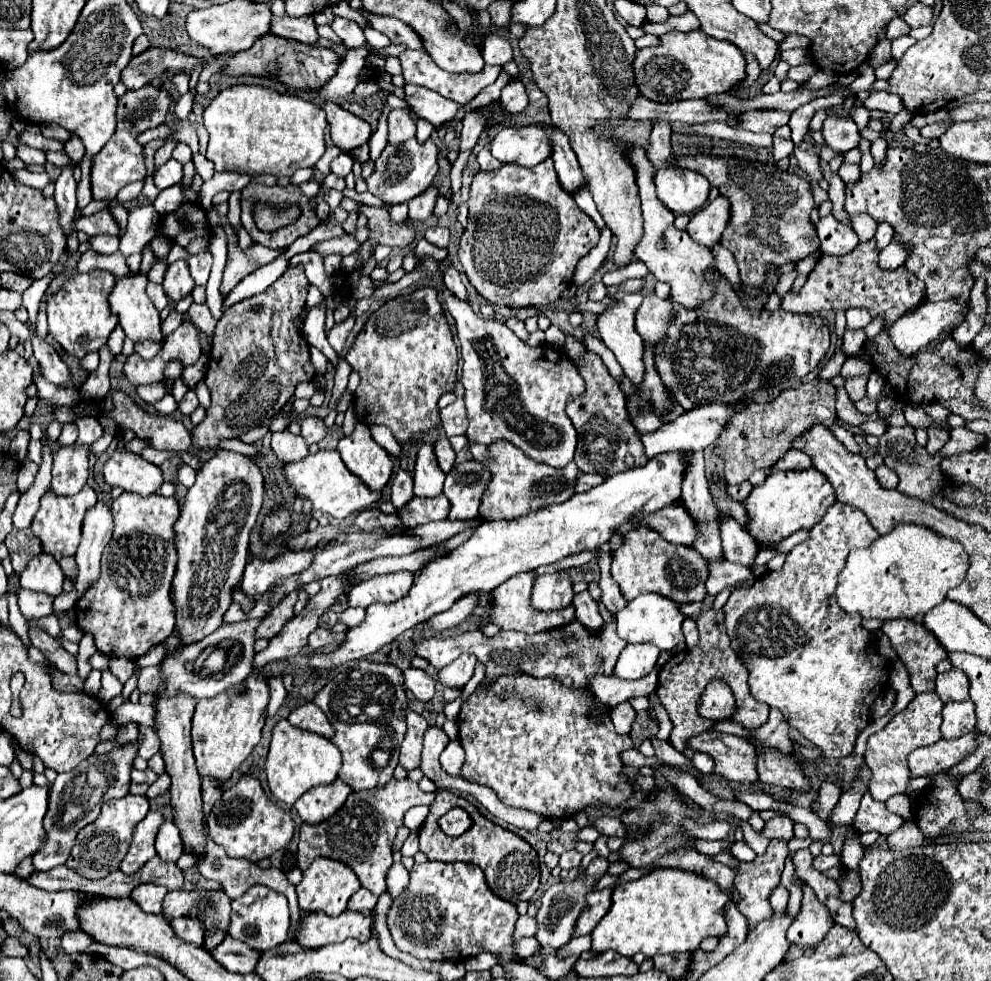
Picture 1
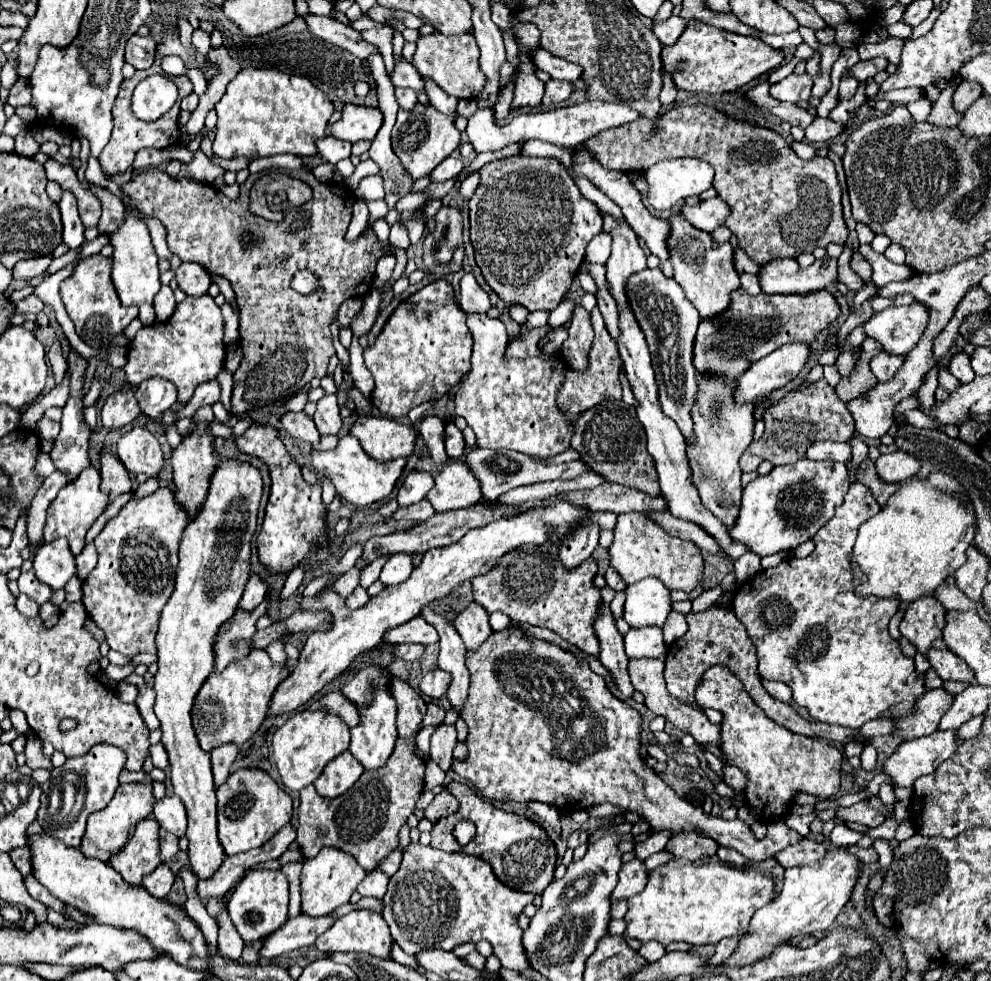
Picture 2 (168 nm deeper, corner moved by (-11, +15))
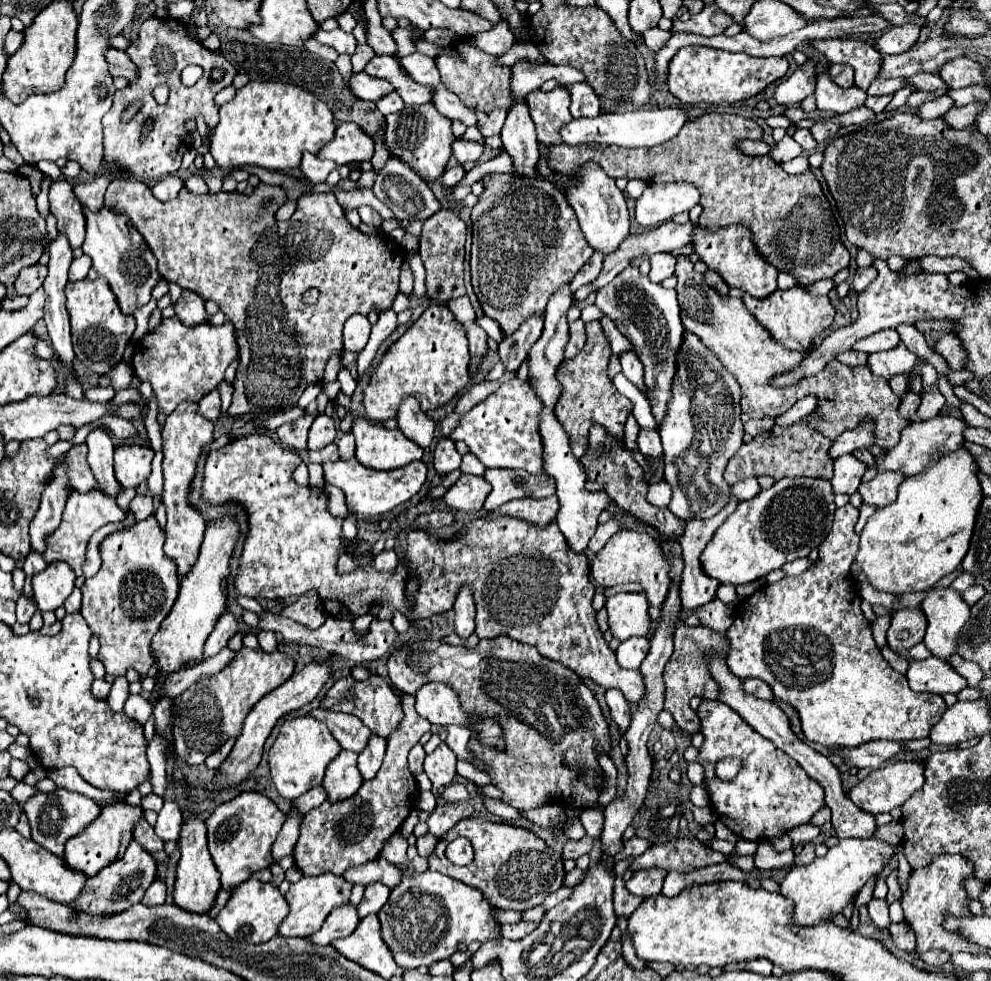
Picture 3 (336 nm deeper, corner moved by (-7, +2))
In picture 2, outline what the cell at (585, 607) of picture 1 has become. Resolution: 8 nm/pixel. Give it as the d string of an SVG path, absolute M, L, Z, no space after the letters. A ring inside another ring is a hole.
M604 604L600 608L600 616L596 620L596 634L600 640L600 662L610 672L614 684L624 696L632 696L634 688L628 676L628 658L624 654L622 634L616 628L616 620L610 614L610 606Z

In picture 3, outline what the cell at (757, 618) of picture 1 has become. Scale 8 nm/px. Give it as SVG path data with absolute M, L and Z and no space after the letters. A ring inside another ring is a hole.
M846 503L844 507L836 509L834 513L834 525L828 533L828 537L822 541L820 545L820 557L818 561L808 567L804 573L800 575L786 575L782 577L780 581L772 583L772 585L766 585L762 589L758 589L756 593L752 593L750 597L742 599L736 607L736 617L734 617L734 623L732 627L728 629L728 639L732 643L732 649L730 649L730 655L728 655L728 667L732 673L736 673L736 677L740 679L748 679L748 677L756 677L764 683L768 683L774 691L774 697L782 703L788 703L790 707L796 709L800 721L802 721L802 731L806 735L808 741L816 741L820 745L826 745L826 747L856 747L856 745L862 745L866 741L874 741L874 739L890 739L890 741L908 741L908 739L922 739L922 737L928 737L930 729L942 719L944 711L948 709L948 705L944 703L944 699L940 695L932 695L932 693L918 693L918 691L912 691L908 687L908 679L906 675L900 675L898 671L894 671L890 667L890 663L882 657L880 649L876 647L874 643L874 637L872 637L872 627L870 623L866 621L860 605L862 605L862 597L858 593L858 585L856 581L852 579L850 575L850 567L856 559L856 553L858 553L858 533L854 531L856 527L856 521L858 521L858 509L850 503Z

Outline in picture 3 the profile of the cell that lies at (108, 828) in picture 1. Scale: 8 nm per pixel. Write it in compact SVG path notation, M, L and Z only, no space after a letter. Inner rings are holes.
M118 801L112 805L106 805L100 813L100 817L96 821L92 821L92 825L88 825L80 835L72 837L66 843L66 851L64 851L64 861L68 865L72 865L72 869L80 869L82 873L86 873L88 877L94 877L100 869L104 869L106 865L114 863L122 851L128 847L128 843L132 841L132 831L136 827L136 823L142 817L142 807L140 805L130 805L126 801Z

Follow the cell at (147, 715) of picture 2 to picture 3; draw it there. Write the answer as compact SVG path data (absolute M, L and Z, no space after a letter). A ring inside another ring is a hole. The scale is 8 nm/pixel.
M130 695L124 705L124 713L128 717L132 717L134 721L138 721L140 725L144 725L152 715L152 705L150 705L150 701L142 699L140 695Z

